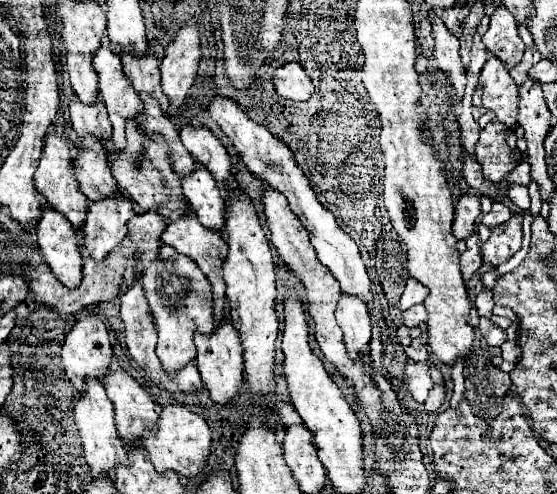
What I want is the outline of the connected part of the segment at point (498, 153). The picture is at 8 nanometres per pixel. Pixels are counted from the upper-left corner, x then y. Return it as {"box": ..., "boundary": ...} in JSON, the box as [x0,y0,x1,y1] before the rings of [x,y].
{"box":[477,112,513,182],"boundary":[[[485,112],[479,118],[481,138],[477,142],[477,162],[481,164],[481,172],[491,182],[501,182],[513,168],[509,160],[511,148],[505,142],[507,126],[495,118],[493,112]]]}

